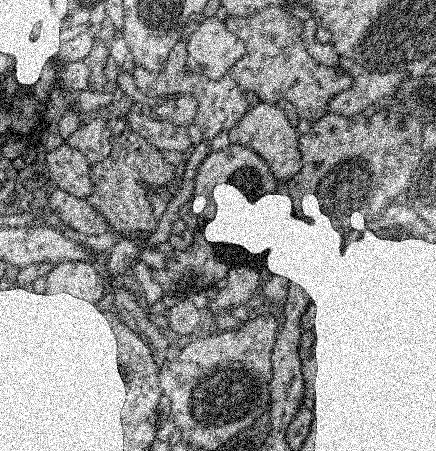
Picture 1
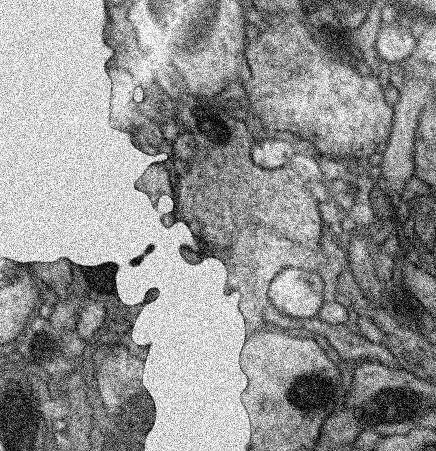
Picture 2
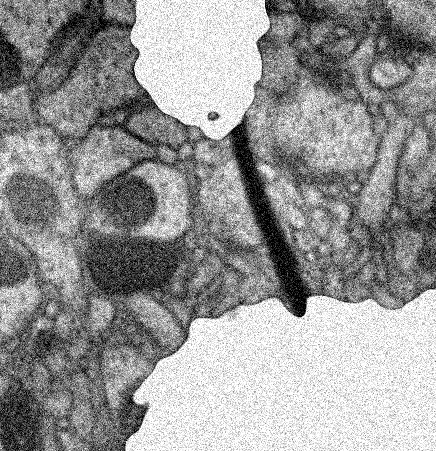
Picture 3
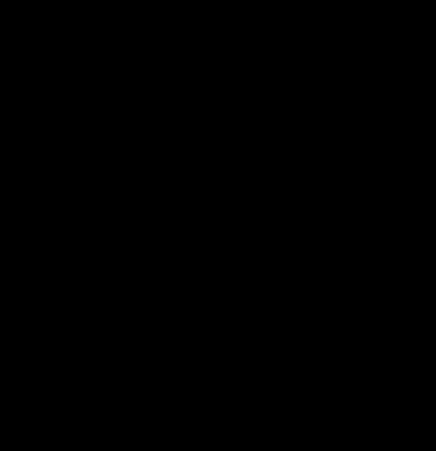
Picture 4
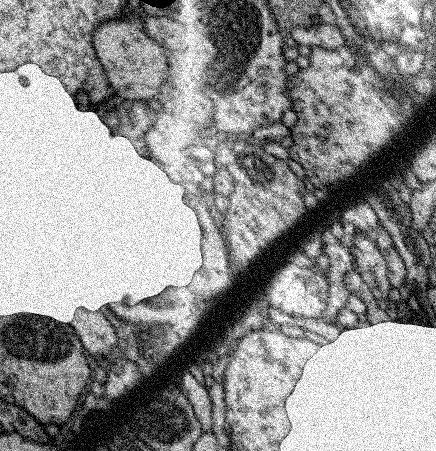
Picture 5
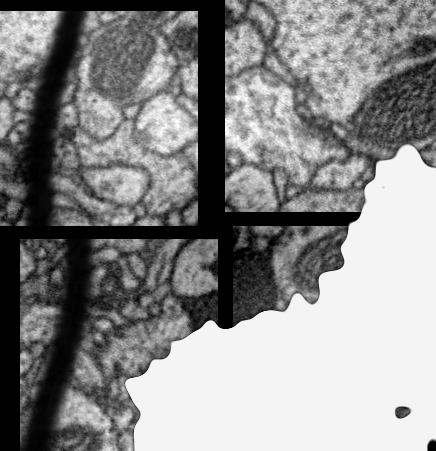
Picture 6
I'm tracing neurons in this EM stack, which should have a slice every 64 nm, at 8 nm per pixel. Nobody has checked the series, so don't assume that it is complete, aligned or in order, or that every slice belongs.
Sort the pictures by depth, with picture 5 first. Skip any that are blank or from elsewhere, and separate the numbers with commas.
5, 2, 3, 1, 6

